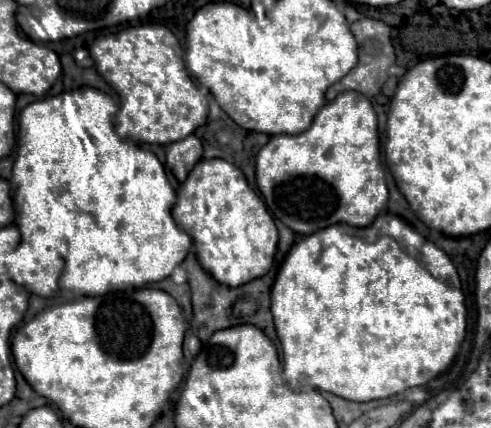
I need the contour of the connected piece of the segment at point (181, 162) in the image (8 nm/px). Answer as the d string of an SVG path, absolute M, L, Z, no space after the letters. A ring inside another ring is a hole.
M188 135L182 141L170 143L166 147L166 165L172 169L176 179L182 183L192 171L192 165L202 159L202 143L196 135Z

